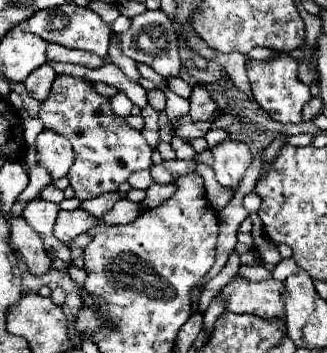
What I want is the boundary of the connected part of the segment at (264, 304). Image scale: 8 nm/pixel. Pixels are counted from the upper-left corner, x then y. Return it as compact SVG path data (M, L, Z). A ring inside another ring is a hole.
M235 277L219 297L227 301L227 311L251 313L261 319L285 319L283 293L285 285L277 279L253 283L245 277Z

